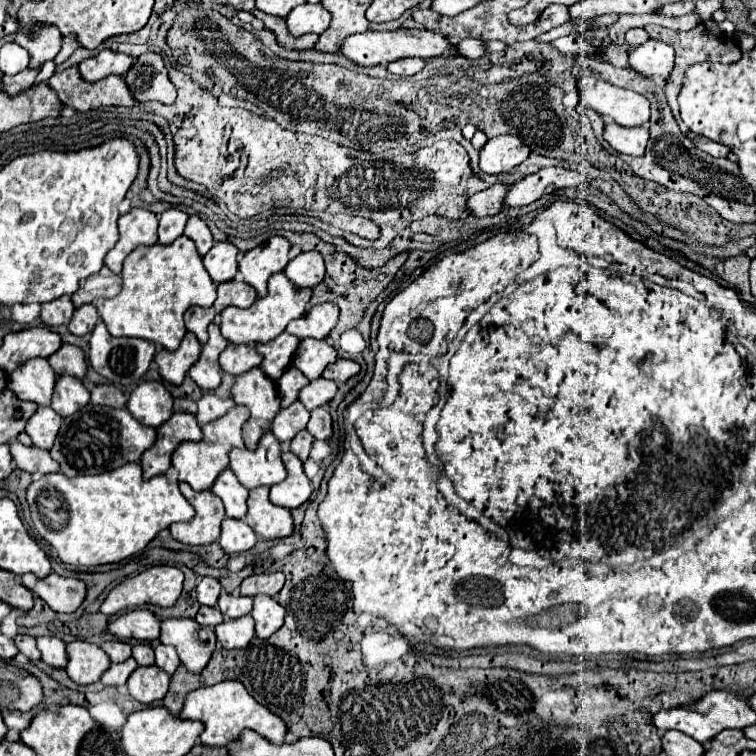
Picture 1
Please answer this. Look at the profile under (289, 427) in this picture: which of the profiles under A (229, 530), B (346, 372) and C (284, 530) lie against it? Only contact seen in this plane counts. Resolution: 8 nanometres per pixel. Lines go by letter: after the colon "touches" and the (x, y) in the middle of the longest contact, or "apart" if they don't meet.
A: apart
B: apart
C: apart

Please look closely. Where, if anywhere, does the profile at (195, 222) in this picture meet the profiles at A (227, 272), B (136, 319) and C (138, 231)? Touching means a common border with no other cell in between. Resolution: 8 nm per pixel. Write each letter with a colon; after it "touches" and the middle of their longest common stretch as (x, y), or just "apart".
A: touches (209, 249)
B: touches (194, 243)
C: apart

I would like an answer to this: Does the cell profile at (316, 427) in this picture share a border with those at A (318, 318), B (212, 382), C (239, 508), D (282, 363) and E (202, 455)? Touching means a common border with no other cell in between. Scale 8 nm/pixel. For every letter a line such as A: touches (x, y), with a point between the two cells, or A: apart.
A: apart
B: apart
C: apart
D: apart
E: apart

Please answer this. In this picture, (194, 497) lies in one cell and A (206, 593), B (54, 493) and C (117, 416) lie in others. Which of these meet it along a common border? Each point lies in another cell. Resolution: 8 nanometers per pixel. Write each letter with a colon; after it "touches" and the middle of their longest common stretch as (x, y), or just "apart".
A: apart
B: touches (190, 505)
C: apart

